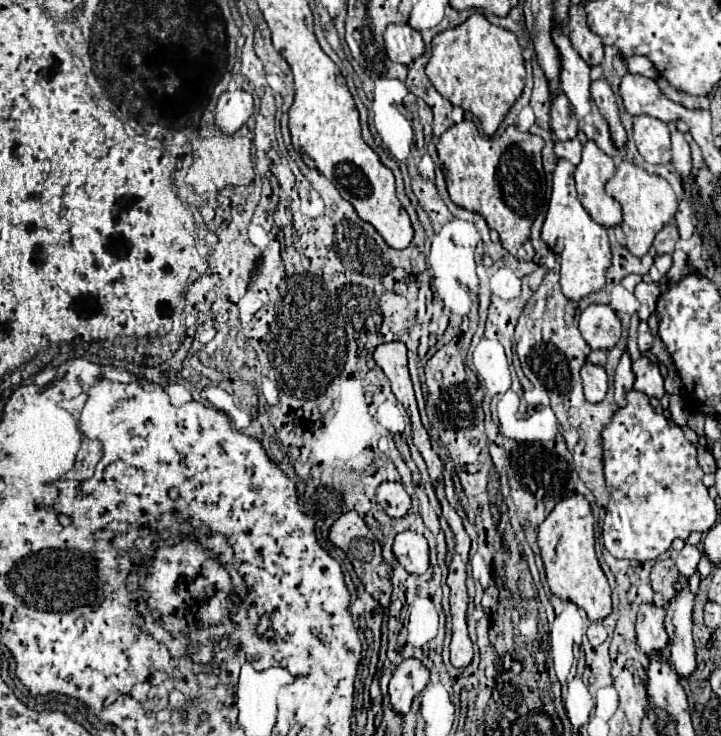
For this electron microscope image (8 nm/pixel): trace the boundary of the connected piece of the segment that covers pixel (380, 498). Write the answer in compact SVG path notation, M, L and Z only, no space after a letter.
M385 481L377 487L377 503L389 517L403 517L411 509L411 497L403 483Z

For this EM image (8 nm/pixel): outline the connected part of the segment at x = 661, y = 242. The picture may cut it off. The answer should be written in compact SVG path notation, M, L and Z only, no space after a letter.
M667 223L657 235L655 235L655 241L653 241L653 247L655 247L655 253L657 255L663 255L663 253L673 253L673 247L679 239L679 231L675 227L675 223Z

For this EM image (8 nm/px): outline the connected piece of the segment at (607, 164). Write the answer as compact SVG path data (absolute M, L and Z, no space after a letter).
M595 141L583 145L583 159L575 169L579 201L603 227L621 223L621 205L605 193L605 183L615 175L615 159L605 155Z

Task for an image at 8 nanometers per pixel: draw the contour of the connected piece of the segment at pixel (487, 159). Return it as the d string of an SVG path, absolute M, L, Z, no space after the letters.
M469 119L449 127L437 143L439 159L449 169L447 189L453 203L481 213L489 229L499 233L501 245L519 261L531 261L535 257L529 235L535 215L541 213L545 205L545 173L541 167L543 145L545 141L541 137L523 133L513 125L497 139L485 137Z

